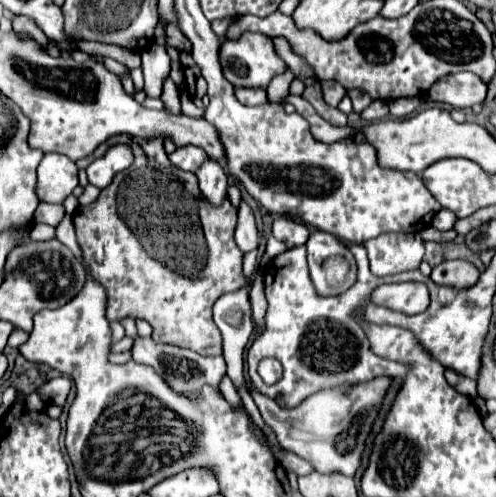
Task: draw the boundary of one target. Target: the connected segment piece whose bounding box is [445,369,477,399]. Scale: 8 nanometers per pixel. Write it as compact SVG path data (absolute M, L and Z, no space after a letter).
M451 369L445 370L445 378L448 384L454 387L459 393L472 399L477 397L477 386L474 380Z

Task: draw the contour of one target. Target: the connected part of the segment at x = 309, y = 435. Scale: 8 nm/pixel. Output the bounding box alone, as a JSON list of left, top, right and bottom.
[249,378,391,476]

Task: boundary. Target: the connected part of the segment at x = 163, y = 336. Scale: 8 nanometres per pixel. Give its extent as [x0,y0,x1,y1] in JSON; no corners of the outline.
[73,136,247,356]

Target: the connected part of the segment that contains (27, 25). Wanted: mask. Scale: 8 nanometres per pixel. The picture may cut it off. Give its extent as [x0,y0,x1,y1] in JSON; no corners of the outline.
[13,16,47,50]

